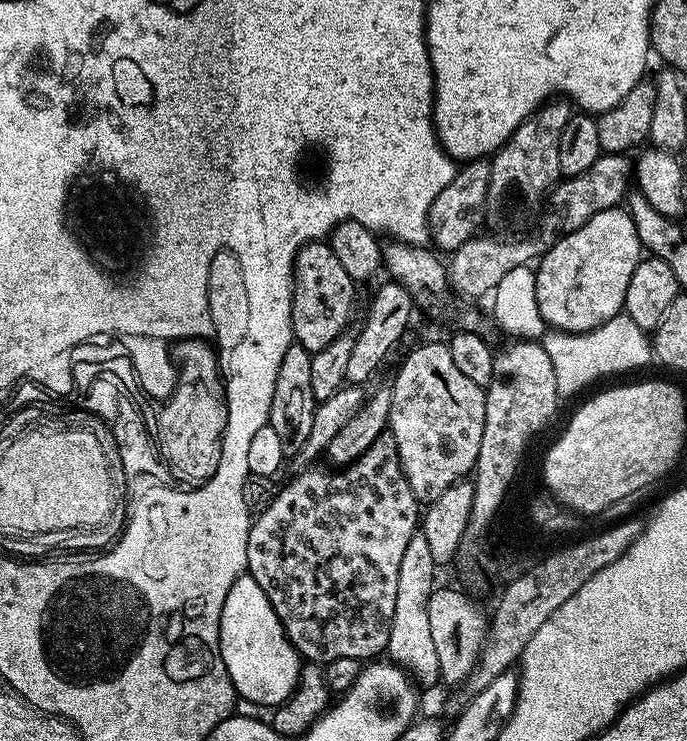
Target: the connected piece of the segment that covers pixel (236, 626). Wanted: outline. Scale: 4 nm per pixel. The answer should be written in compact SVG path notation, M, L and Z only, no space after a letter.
M250 575L236 579L222 604L218 621L218 650L226 662L228 677L241 701L261 704L265 710L277 708L300 684L302 657L292 644L284 624L270 606L270 598Z

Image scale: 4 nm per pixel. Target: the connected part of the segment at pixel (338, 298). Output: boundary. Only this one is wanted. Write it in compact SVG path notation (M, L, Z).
M309 242L301 244L292 275L292 338L295 343L301 344L307 352L321 352L326 350L339 336L345 335L348 323L352 320L352 311L356 308L357 281L346 274L346 269L338 263L331 243Z

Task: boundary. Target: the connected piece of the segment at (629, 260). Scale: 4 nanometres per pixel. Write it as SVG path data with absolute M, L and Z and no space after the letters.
M614 207L594 214L594 218L586 222L586 226L555 241L538 261L538 267L535 269L536 293L538 310L545 325L558 332L589 332L610 322L610 318L621 315L626 286L630 286L630 274L634 274L641 259L642 245L638 230L634 230L634 222L627 211Z

